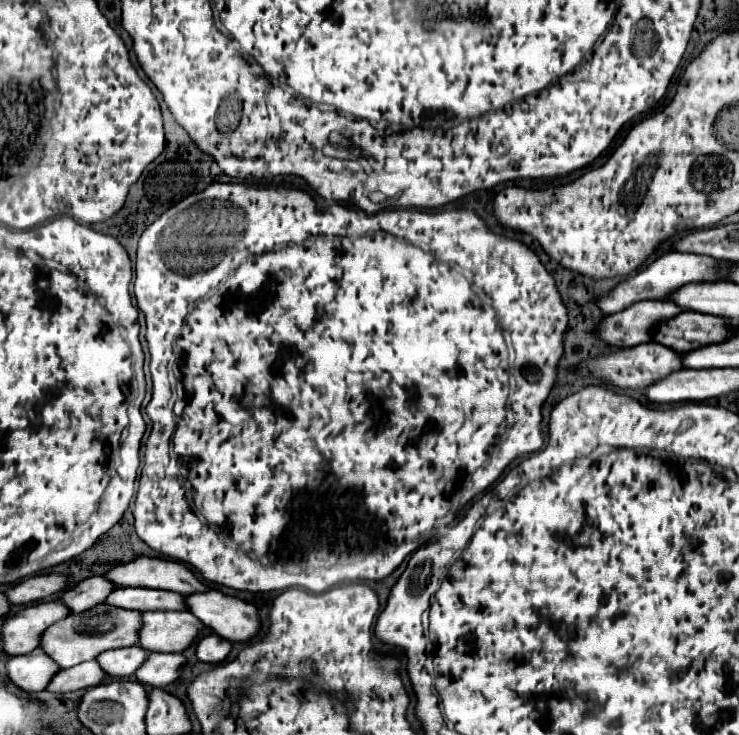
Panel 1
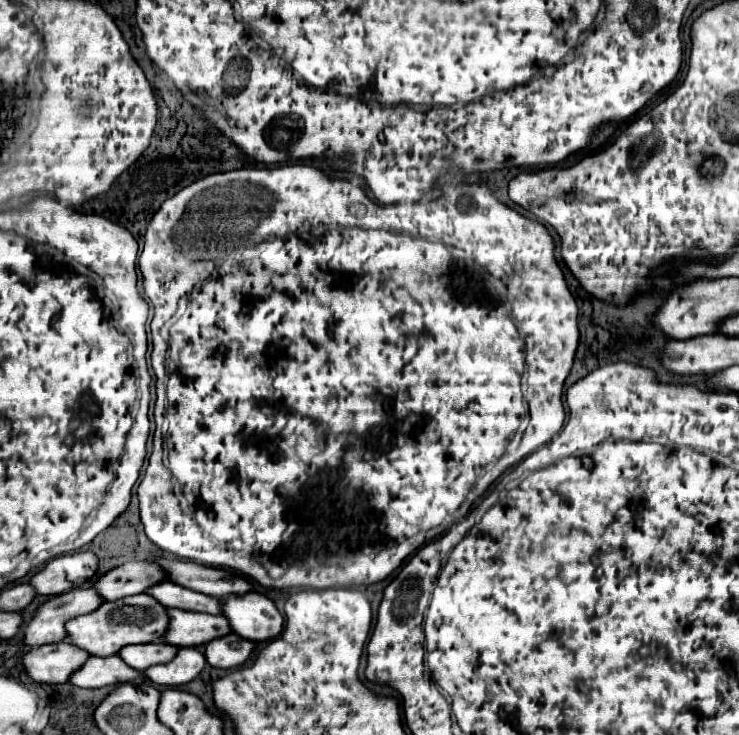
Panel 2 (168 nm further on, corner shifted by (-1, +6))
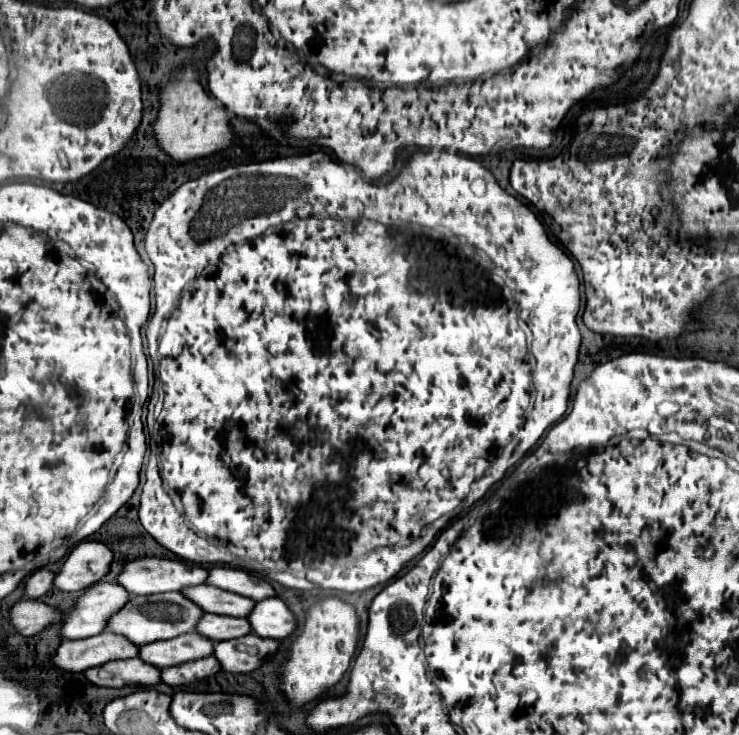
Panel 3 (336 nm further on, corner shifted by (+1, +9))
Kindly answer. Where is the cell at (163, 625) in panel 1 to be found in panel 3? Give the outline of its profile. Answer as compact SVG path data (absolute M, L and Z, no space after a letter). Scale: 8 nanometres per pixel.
M205 613L195 631L207 639L215 641L223 641L223 639L235 639L235 637L243 637L247 633L251 633L251 629L247 627L245 619L239 617L229 617L229 615L215 615L215 613Z

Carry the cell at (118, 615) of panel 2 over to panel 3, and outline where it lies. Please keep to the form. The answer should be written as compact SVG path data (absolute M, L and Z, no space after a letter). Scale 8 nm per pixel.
M155 593L155 595L143 595L129 599L117 613L113 613L107 621L107 631L123 635L133 645L141 647L153 641L171 639L181 633L189 633L195 629L195 623L199 621L199 615L203 615L203 609L195 607L189 599L185 599L179 593Z

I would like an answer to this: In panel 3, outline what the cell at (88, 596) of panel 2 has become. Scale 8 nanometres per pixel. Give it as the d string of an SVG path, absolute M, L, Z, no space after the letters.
M99 581L83 591L61 623L61 639L85 639L103 631L107 615L127 603L129 595L117 583Z

